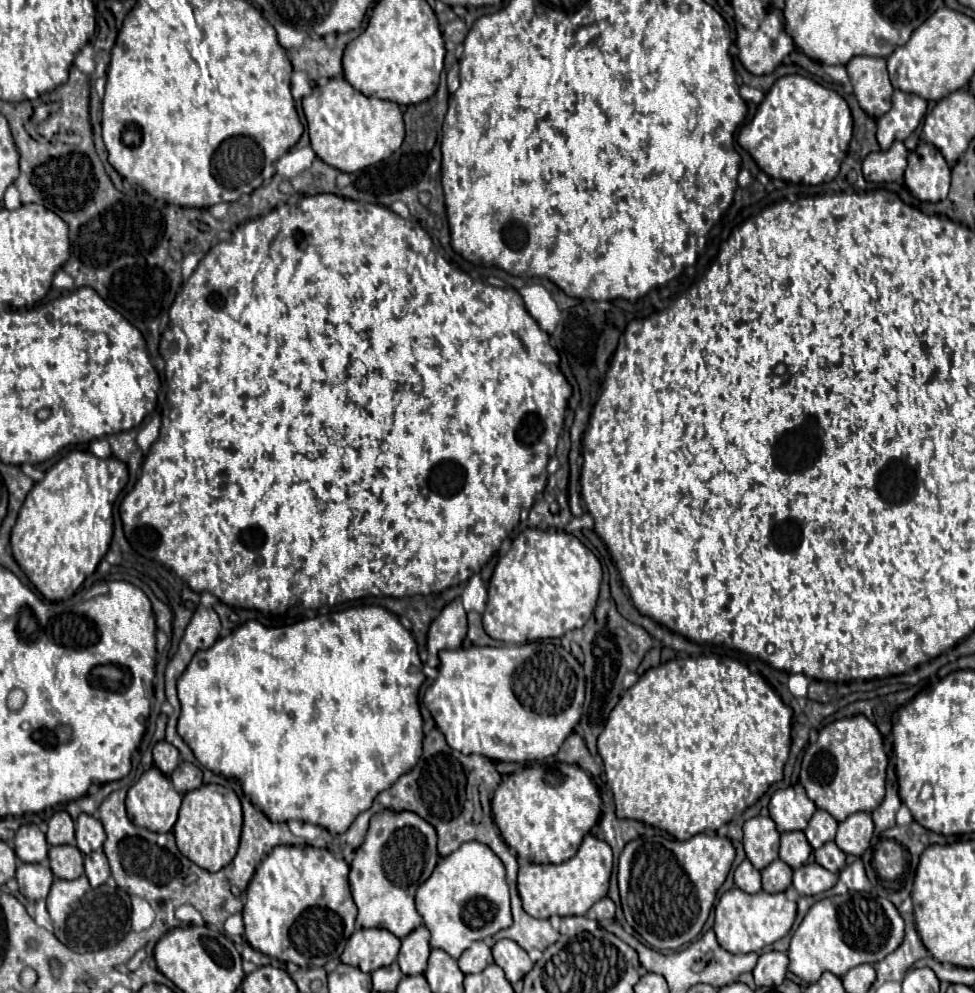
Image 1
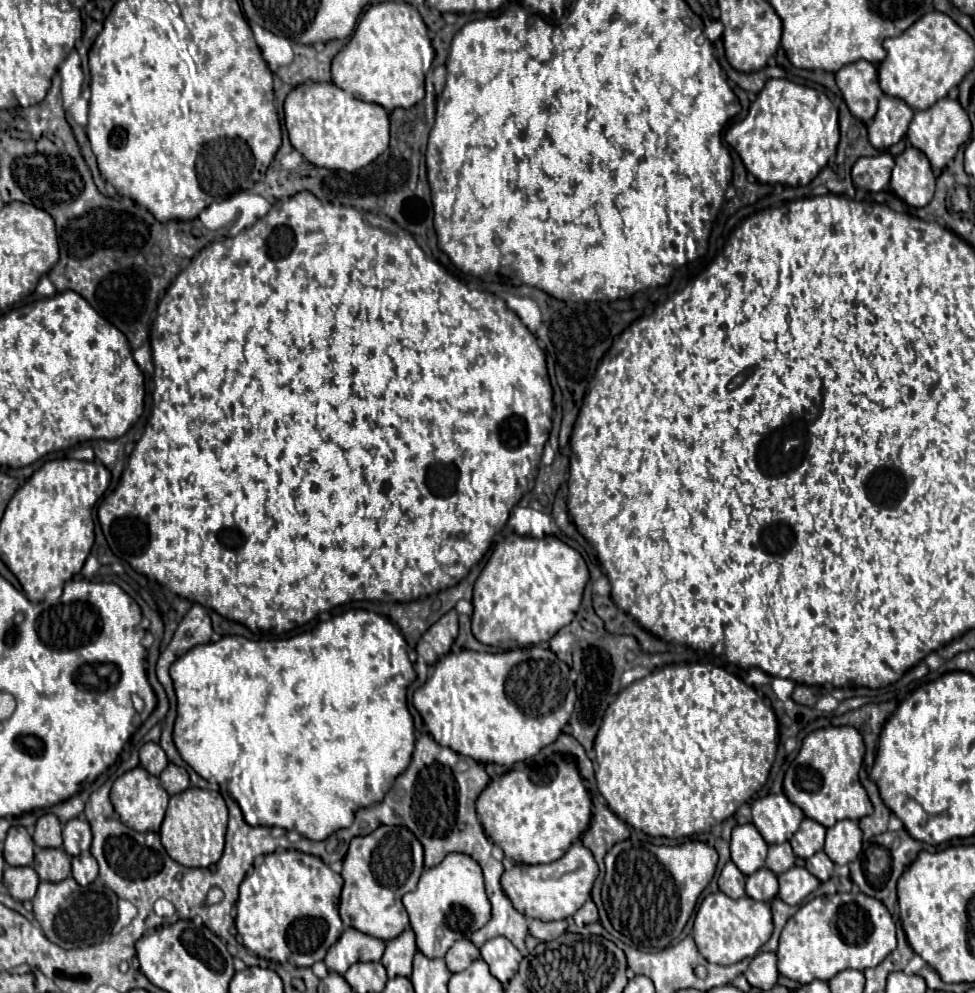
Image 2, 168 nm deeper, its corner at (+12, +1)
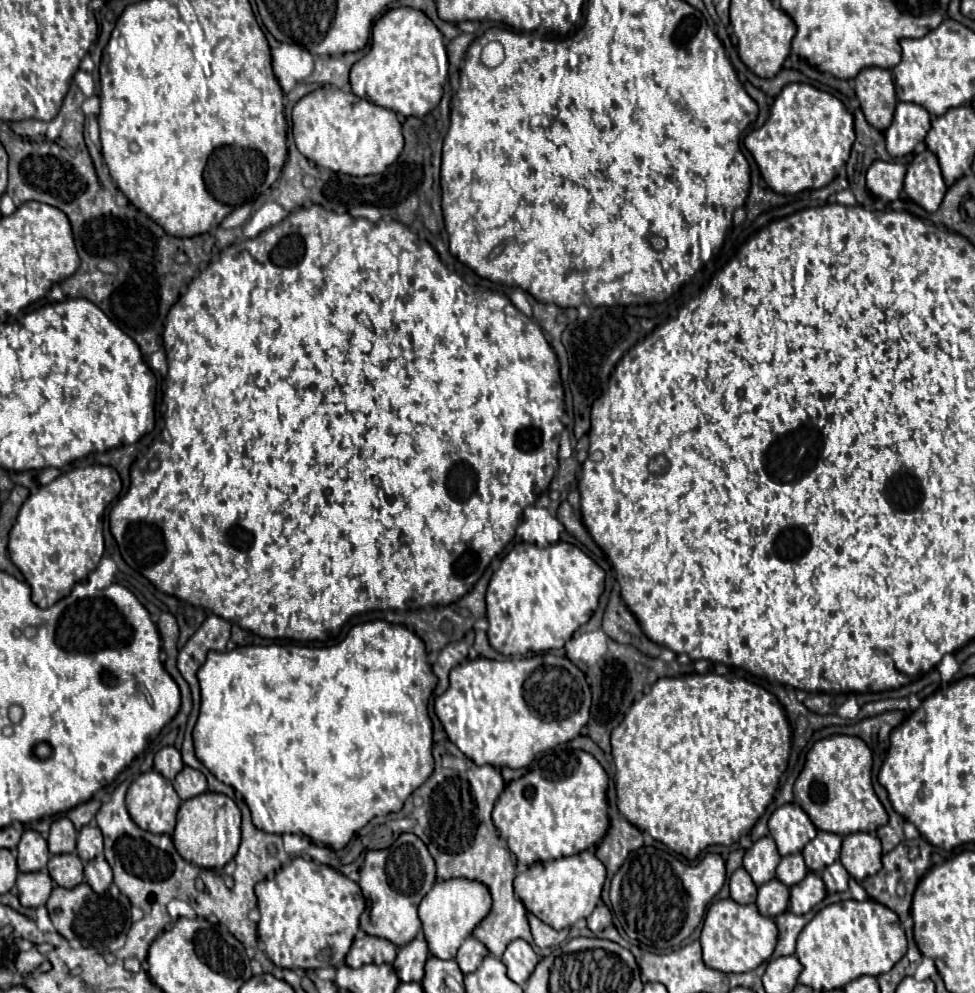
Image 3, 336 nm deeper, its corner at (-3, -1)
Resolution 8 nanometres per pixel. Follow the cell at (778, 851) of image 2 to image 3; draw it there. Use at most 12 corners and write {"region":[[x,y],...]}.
{"region":[[801,854],[783,856],[777,878],[793,886],[807,874]]}

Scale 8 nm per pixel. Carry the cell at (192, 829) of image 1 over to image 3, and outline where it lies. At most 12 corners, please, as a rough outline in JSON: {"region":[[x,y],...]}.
{"region":[[203,792],[181,804],[173,842],[221,870],[237,854],[241,810]]}

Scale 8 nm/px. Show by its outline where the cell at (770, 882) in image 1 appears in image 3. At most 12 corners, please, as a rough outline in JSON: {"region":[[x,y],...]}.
{"region":[[775,878],[759,886],[757,908],[777,916],[789,906],[789,888]]}

